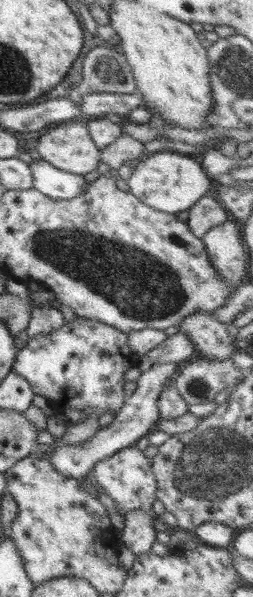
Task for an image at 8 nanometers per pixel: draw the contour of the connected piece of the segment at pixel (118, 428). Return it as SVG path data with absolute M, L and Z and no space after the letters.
M177 361L157 363L146 372L143 372L137 382L135 382L137 386L135 392L131 396L124 395L123 406L120 408L120 412L114 415L114 420L111 424L104 428L100 427L93 436L90 436L87 442L64 444L63 446L52 448L53 452L49 454L51 457L47 459L52 464L52 467L55 467L61 475L66 476L68 479L83 478L100 460L113 456L122 448L132 446L140 438L148 435L160 419L158 400L163 391L163 385L169 379L175 377L182 364Z

